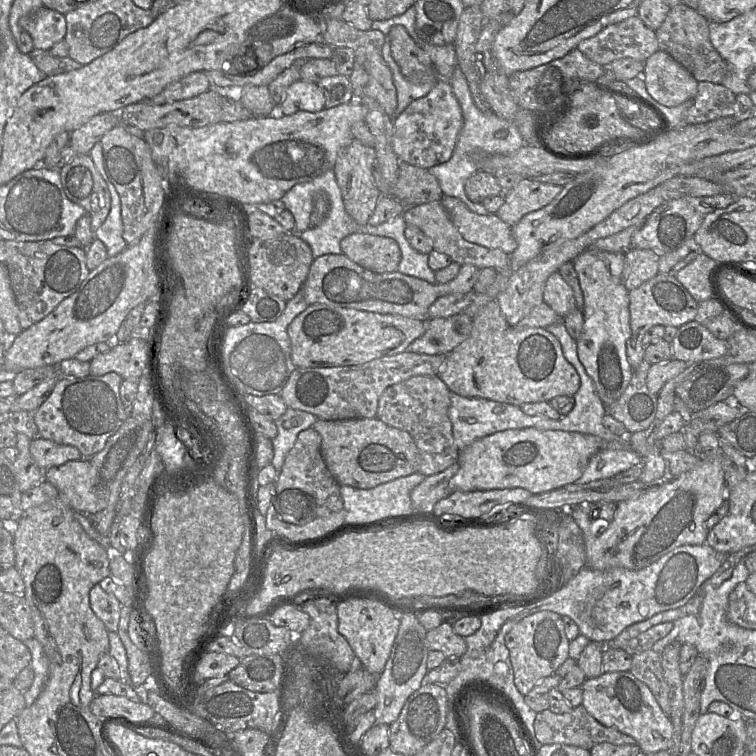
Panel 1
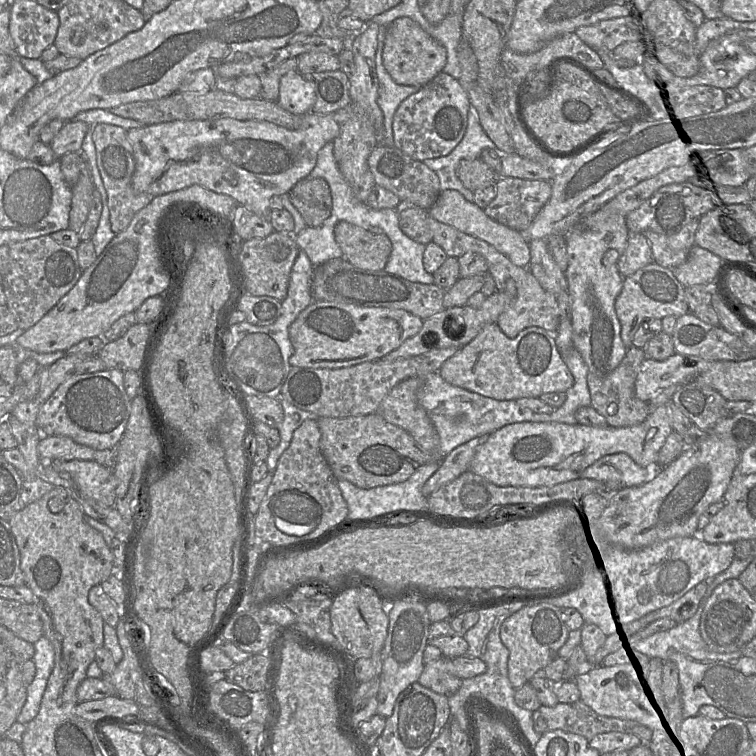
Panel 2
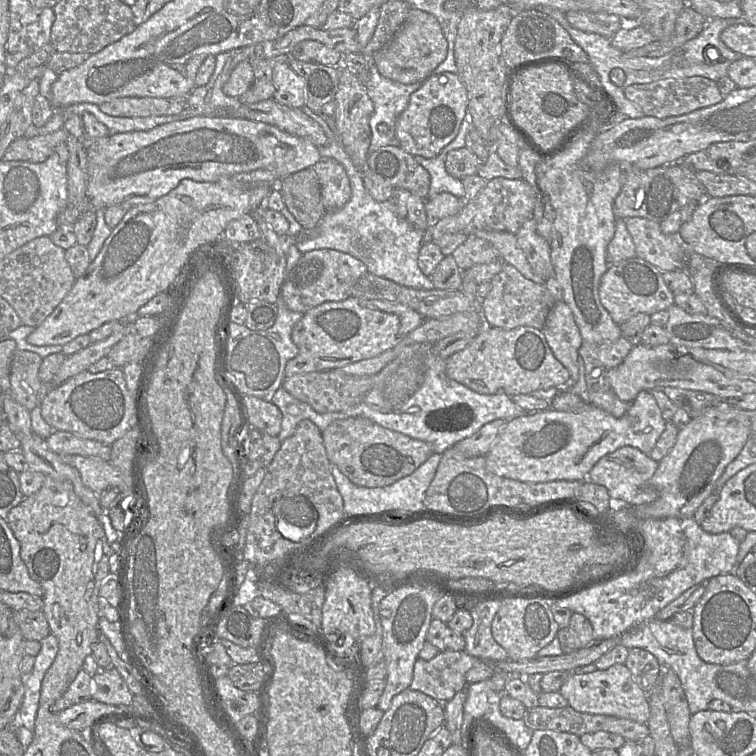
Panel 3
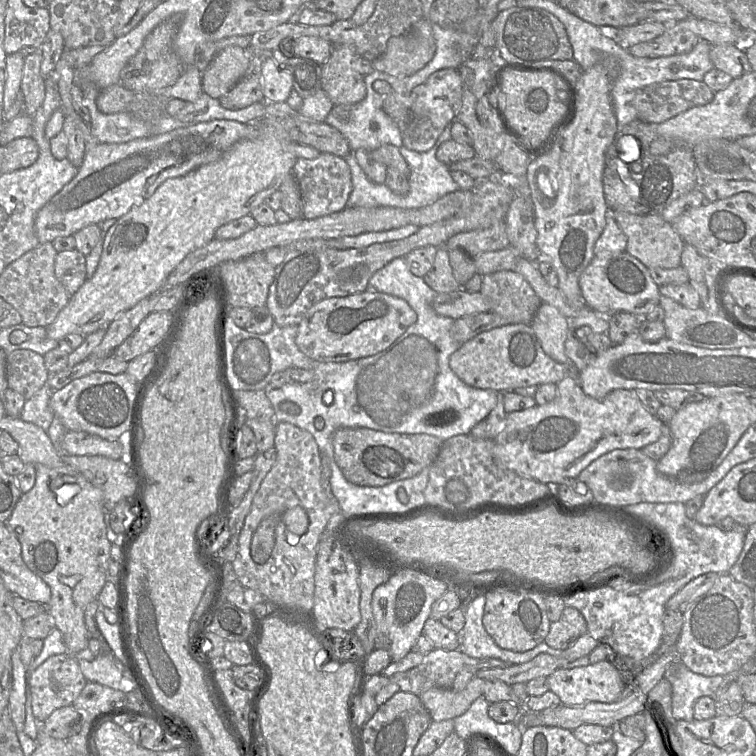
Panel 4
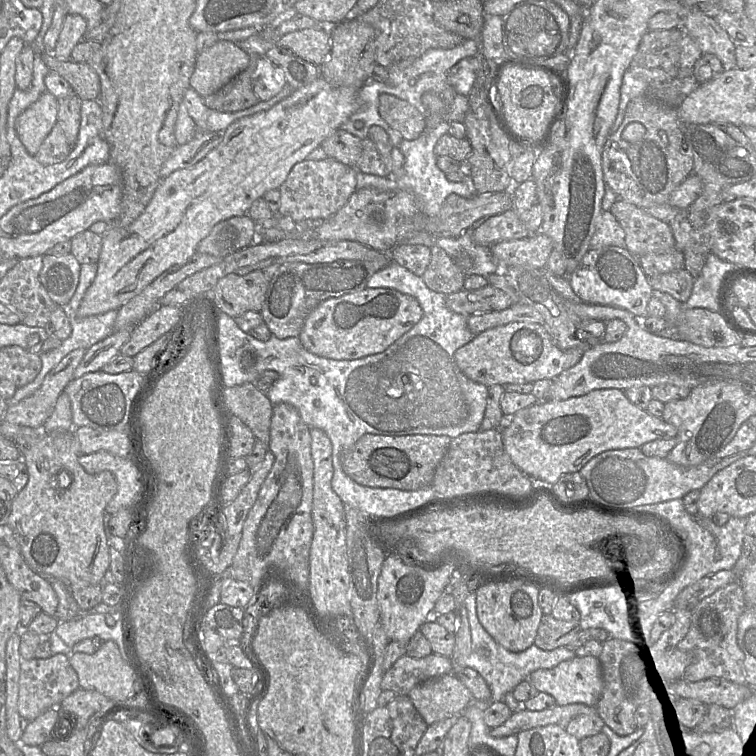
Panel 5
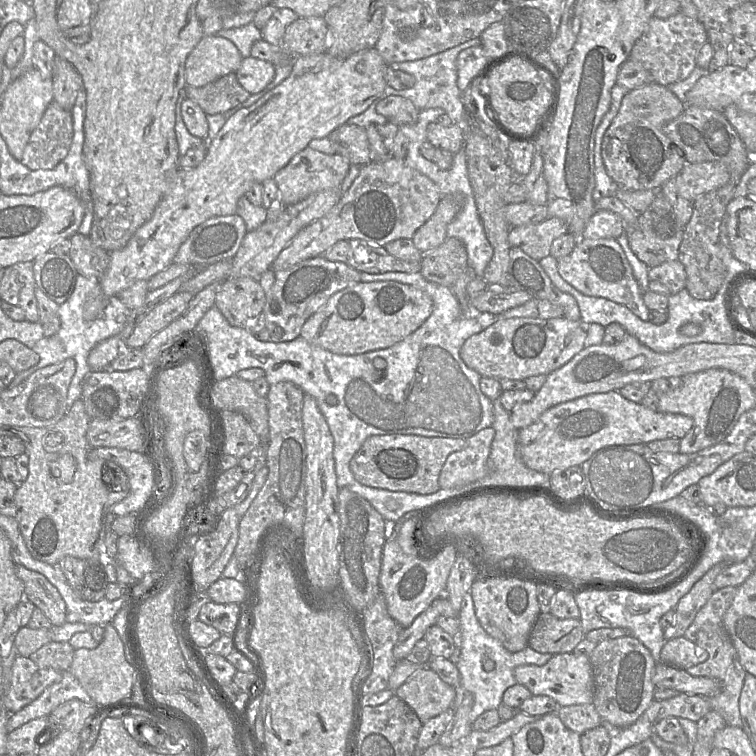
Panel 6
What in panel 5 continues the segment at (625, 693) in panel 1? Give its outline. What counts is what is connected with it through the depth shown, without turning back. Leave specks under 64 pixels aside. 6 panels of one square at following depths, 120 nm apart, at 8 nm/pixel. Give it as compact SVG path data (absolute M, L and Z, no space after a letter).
M592 656L575 657L559 663L554 668L536 670L527 676L525 681L538 692L552 696L558 706L584 704L596 707L603 690L601 664L598 658Z

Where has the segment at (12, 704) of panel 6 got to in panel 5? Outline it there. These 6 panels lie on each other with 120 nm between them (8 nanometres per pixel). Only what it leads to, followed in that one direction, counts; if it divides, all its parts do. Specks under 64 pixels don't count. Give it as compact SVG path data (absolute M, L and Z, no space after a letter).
M54 654L49 658L22 660L19 679L18 711L25 721L33 721L51 707L59 707L61 702L79 689L78 675L69 661L69 655Z

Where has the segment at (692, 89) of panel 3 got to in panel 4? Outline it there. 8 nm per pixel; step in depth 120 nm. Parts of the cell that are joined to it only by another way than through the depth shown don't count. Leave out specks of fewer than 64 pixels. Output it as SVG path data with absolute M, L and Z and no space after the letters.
M666 80L639 89L634 106L642 121L662 123L692 107L709 104L714 95L703 81Z

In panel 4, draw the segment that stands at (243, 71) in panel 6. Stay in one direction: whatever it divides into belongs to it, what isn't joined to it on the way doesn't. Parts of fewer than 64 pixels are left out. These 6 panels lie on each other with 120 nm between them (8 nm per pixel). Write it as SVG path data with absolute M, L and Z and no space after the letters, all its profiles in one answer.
M273 58L265 60L262 66L264 103L286 102L292 89L291 75L280 69Z

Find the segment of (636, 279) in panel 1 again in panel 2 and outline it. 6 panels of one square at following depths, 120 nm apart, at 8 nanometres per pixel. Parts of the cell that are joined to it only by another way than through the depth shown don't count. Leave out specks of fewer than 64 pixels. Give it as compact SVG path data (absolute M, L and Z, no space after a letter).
M629 233L627 247L617 264L623 279L650 263L653 255L647 239L640 233Z

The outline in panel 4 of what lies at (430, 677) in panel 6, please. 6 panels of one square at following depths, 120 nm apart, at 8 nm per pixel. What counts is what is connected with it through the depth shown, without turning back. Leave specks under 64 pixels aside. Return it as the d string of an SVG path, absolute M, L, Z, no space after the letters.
M474 676L462 691L431 688L419 698L429 712L432 721L455 719L464 714L471 704L485 692L486 680Z

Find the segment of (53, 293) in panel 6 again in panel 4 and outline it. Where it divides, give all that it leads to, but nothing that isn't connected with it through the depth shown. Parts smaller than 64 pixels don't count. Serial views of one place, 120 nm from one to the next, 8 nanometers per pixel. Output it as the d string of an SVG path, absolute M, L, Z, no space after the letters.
M75 248L57 252L54 272L68 294L72 296L87 280L85 256Z

